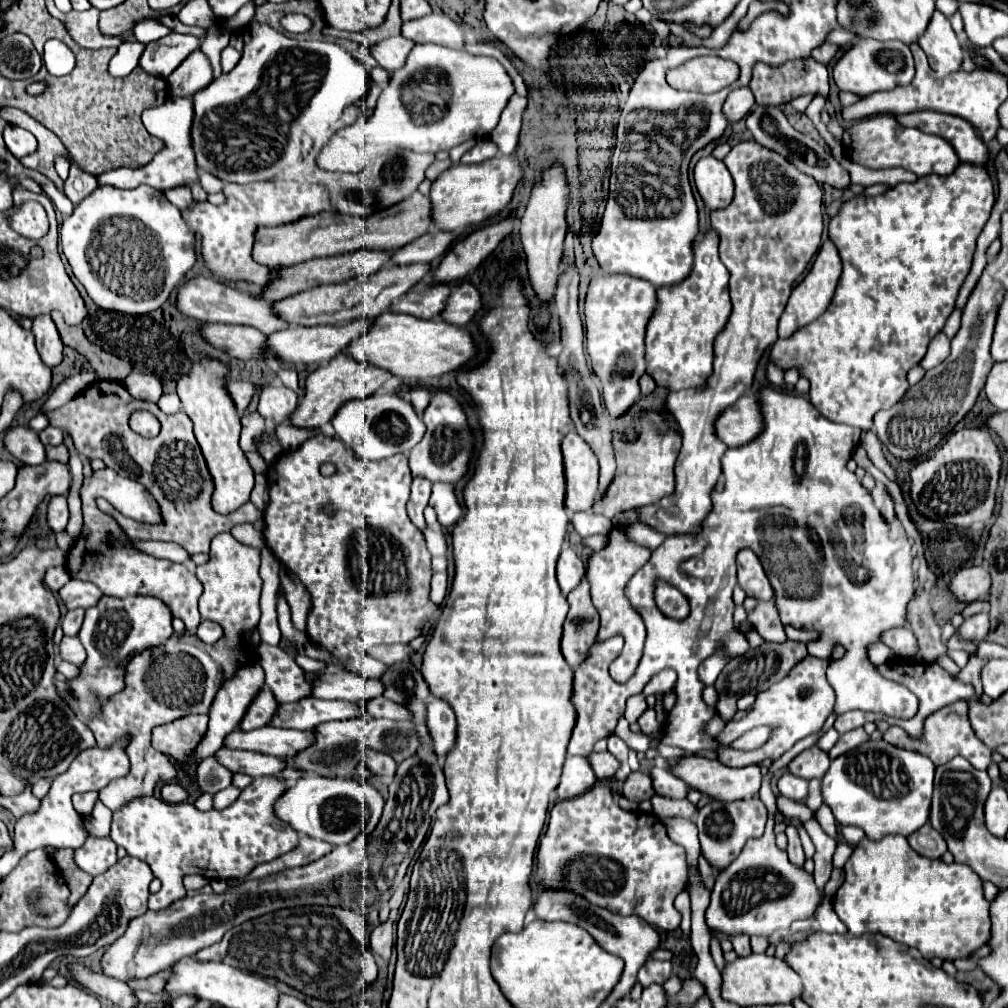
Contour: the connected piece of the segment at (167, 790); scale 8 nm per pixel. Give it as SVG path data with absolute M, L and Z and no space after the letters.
M166 782L166 784L162 786L162 798L164 798L166 802L174 802L174 804L176 804L176 802L186 802L188 796L190 796L190 790L184 788L184 786L180 786L180 784Z

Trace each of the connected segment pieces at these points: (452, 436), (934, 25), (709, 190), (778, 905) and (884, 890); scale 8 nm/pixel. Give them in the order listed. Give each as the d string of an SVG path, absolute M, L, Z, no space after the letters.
M436 392L428 408L424 410L422 420L426 424L426 434L410 450L410 458L408 458L412 476L422 476L428 478L430 482L458 482L468 470L470 452L474 446L474 438L466 424L466 416L460 404L450 394Z
M938 10L934 12L928 30L924 32L918 44L926 52L928 62L932 64L932 70L938 76L948 76L962 68L964 52L960 48L960 42L950 26L950 20Z
M714 156L700 158L694 168L694 182L700 198L710 210L722 210L732 204L734 184L728 168Z
M833 712L824 723L822 730L813 736L799 740L790 750L785 752L770 766L768 773L763 776L759 796L768 810L768 820L764 834L760 838L752 838L742 848L740 856L724 870L718 872L716 884L712 890L712 902L706 910L706 922L712 930L724 932L724 934L758 934L758 936L770 936L778 928L786 932L794 920L808 920L814 916L816 906L822 898L820 890L814 884L812 874L808 874L804 868L794 866L786 852L780 850L774 844L774 816L778 811L776 798L770 788L770 780L775 772L785 768L787 764L803 750L815 745L818 738L833 727L837 715Z
M886 834L880 840L862 838L844 866L844 882L836 890L836 914L852 936L884 934L892 940L918 948L924 958L958 960L972 958L972 954L988 944L992 936L988 900L982 892L982 880L966 864L944 864L942 860L928 860L914 852L904 836Z

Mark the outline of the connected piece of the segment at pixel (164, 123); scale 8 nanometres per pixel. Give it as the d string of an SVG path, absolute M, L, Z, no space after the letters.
M172 96L162 106L148 108L142 114L142 122L146 130L152 136L158 136L160 140L168 140L172 132L184 132L184 136L190 136L192 100L182 96Z

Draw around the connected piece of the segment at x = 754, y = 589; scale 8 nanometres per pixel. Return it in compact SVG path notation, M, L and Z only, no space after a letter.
M748 548L738 552L738 584L748 596L754 596L758 602L774 600L774 590L766 578L766 572L758 556Z

